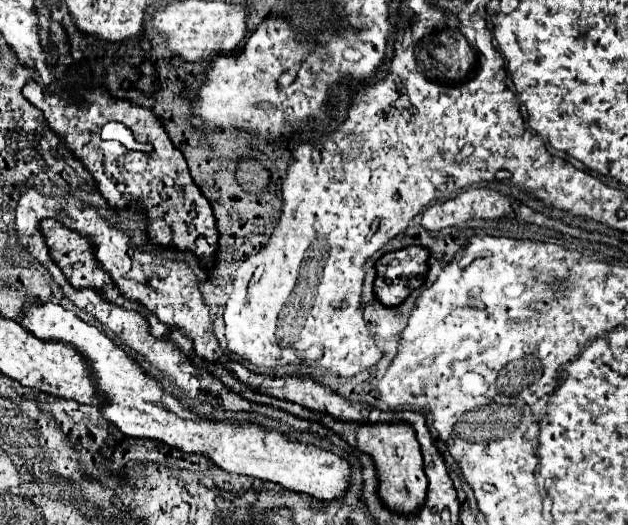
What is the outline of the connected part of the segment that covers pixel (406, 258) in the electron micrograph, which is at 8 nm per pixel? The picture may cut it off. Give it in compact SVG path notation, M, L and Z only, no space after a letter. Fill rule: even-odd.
M405 247L399 251L385 253L377 263L377 277L373 283L375 297L387 305L399 305L405 297L423 285L425 281L425 263L429 251L423 247Z

